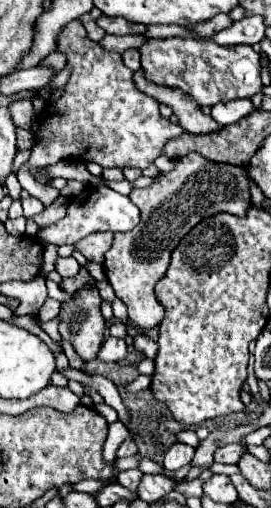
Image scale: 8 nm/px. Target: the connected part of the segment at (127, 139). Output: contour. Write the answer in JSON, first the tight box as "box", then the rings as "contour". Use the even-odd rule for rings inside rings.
{"box":[30,19,184,169],"contour":[[[78,19],[62,29],[58,51],[66,53],[74,69],[64,95],[54,105],[46,105],[38,119],[42,141],[32,147],[30,167],[48,167],[62,159],[80,159],[82,163],[94,161],[102,167],[122,169],[130,165],[146,169],[162,155],[170,139],[184,133],[180,125],[170,123],[158,113],[156,99],[140,95],[132,83],[132,71],[122,63],[122,57],[90,41]]]}

